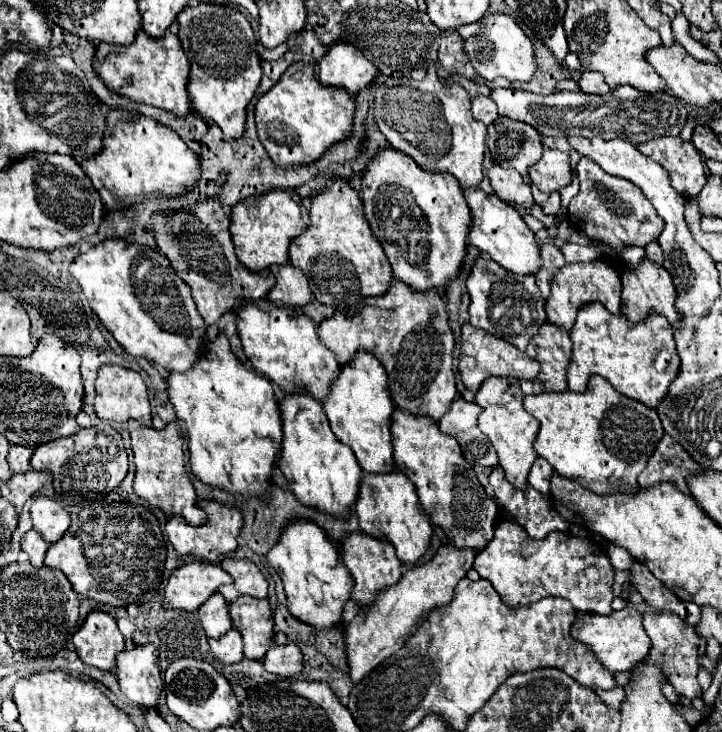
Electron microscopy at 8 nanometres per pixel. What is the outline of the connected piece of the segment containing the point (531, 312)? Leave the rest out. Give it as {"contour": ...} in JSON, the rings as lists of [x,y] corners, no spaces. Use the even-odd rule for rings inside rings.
{"contour":[[[478,257],[466,279],[466,287],[472,299],[470,323],[478,329],[484,329],[516,345],[520,351],[526,349],[528,341],[536,335],[540,325],[546,321],[544,299],[532,275],[516,275],[512,271],[504,271],[504,267],[500,267],[492,259]]]}

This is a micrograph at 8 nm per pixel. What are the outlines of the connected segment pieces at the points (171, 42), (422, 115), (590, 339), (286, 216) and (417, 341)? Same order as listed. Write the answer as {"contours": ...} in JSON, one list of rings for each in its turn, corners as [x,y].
{"contours":[[[[170,29],[164,39],[152,39],[150,35],[144,35],[144,31],[138,31],[134,43],[130,45],[100,43],[96,47],[92,67],[106,87],[118,95],[126,95],[138,103],[162,107],[174,115],[186,115],[190,111],[190,99],[186,93],[190,61],[180,47],[180,39]]],[[[430,61],[422,81],[410,79],[408,87],[398,85],[392,89],[380,85],[374,91],[374,121],[394,149],[410,155],[426,171],[452,173],[462,189],[468,189],[476,187],[484,177],[482,155],[488,133],[486,125],[472,117],[468,91],[460,83],[448,85],[446,81],[436,75]]],[[[590,303],[588,307],[580,307],[570,337],[572,359],[566,371],[570,391],[584,391],[590,375],[602,375],[622,395],[656,407],[678,375],[680,359],[676,355],[672,325],[654,311],[642,323],[632,323],[626,315],[612,315],[600,303]]],[[[276,189],[260,199],[244,199],[230,211],[230,233],[236,245],[236,257],[252,271],[262,271],[270,265],[288,261],[288,245],[292,237],[306,231],[308,217],[302,207],[302,197],[296,191]]],[[[392,279],[388,291],[378,297],[366,297],[356,307],[348,307],[348,311],[334,311],[332,317],[326,317],[318,325],[320,341],[334,351],[340,365],[348,363],[356,351],[366,349],[376,355],[376,359],[384,365],[390,381],[390,393],[400,409],[408,409],[416,415],[428,415],[438,421],[450,407],[456,397],[456,381],[452,371],[452,351],[454,351],[454,335],[448,327],[446,303],[440,289],[432,291],[412,291],[408,283],[400,283]]]]}

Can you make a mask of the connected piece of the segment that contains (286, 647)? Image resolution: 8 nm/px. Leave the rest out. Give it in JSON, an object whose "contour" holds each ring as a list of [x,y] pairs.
{"contour":[[[276,631],[274,641],[276,645],[270,647],[264,657],[264,669],[286,679],[300,675],[304,671],[304,653],[300,647],[286,639],[282,631]]]}

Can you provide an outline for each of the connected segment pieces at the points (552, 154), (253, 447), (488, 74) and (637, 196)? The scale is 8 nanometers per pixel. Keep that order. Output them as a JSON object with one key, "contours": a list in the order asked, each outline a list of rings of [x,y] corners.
{"contours":[[[[544,149],[542,159],[530,167],[530,181],[544,193],[558,191],[570,183],[572,171],[568,165],[568,153]]],[[[216,335],[216,339],[206,341],[202,353],[196,357],[196,363],[186,373],[168,373],[168,397],[176,411],[176,417],[186,423],[188,431],[188,449],[190,449],[190,467],[192,473],[208,485],[222,487],[230,493],[242,495],[260,495],[266,491],[272,479],[272,465],[280,455],[280,411],[274,399],[274,389],[256,371],[248,371],[244,363],[230,351],[226,335]]],[[[490,13],[480,21],[480,33],[474,37],[478,49],[464,49],[470,57],[470,63],[480,73],[480,77],[492,81],[504,77],[508,81],[530,81],[536,71],[532,41],[516,25],[516,21],[506,13]]],[[[588,157],[580,159],[576,175],[580,179],[580,193],[568,205],[568,219],[574,229],[584,231],[594,241],[604,241],[614,249],[622,249],[624,245],[644,247],[646,243],[658,239],[664,223],[634,183],[604,173],[600,165]]]]}

